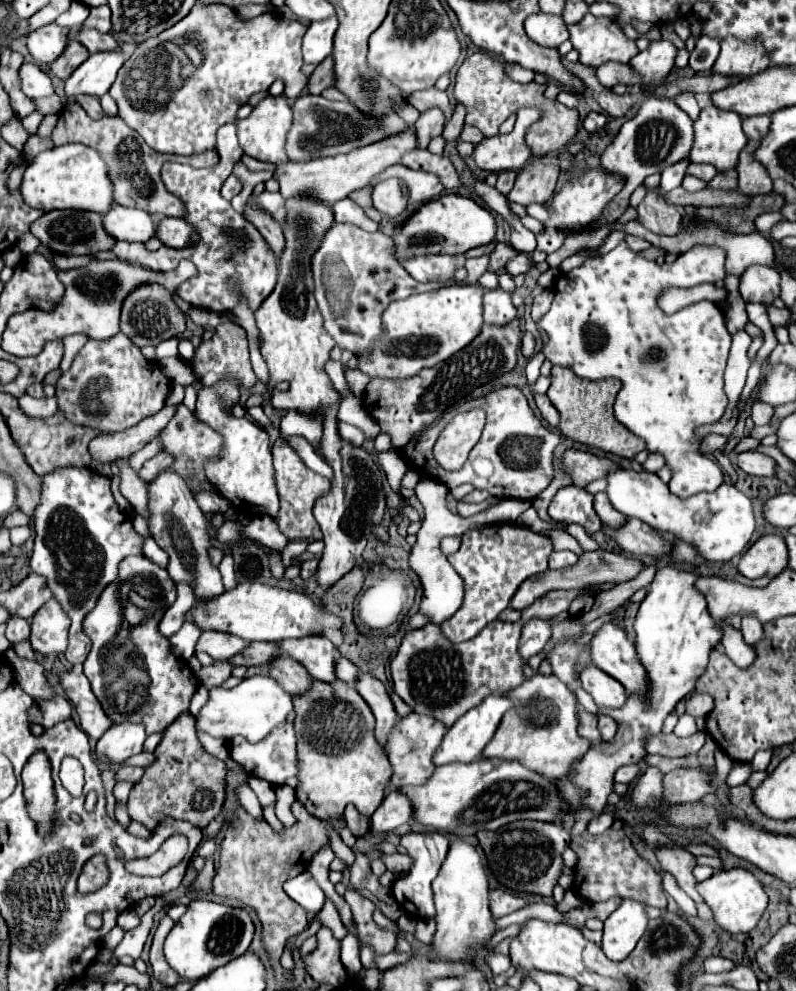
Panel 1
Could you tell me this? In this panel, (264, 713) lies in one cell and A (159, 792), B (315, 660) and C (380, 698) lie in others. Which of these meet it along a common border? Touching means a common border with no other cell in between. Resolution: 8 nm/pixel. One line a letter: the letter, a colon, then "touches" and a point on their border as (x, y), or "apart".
A: touches (195, 723)
B: apart
C: apart

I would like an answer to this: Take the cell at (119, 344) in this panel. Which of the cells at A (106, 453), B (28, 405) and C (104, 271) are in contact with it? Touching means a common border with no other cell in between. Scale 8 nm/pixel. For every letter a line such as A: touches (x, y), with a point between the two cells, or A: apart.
A: touches (136, 423)
B: touches (57, 400)
C: touches (104, 340)

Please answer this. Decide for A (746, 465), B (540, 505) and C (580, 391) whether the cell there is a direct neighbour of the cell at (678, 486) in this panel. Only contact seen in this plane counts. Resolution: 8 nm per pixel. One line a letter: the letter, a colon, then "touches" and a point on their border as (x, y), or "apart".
A: apart
B: apart
C: touches (614, 398)

